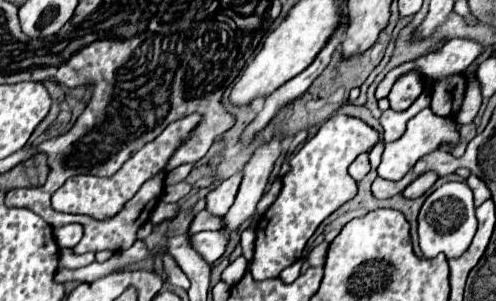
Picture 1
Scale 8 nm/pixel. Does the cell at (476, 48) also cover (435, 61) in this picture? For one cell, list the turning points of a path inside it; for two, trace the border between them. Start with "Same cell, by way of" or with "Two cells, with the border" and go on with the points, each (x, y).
Same cell, by way of (446, 55)

